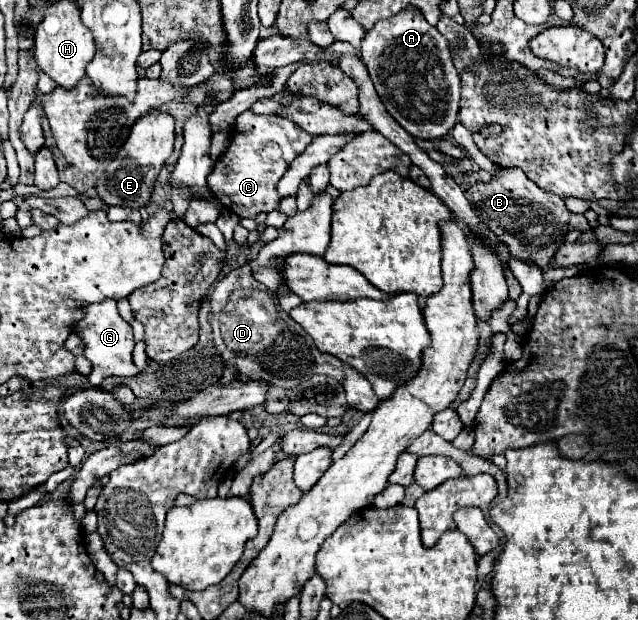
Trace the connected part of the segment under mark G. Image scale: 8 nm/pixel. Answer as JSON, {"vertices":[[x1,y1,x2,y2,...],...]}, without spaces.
{"vertices":[[105,300,99,304,89,304,83,306,85,308,85,318,75,324,73,332,79,334,85,342,85,356,93,362,93,372,89,374,89,384,91,386,99,386,107,376,119,376,119,378,129,378,129,376,137,376,139,370,133,364,133,348,135,348,135,340,133,340,133,332,131,326,119,316,117,308,115,308,115,300]]}

